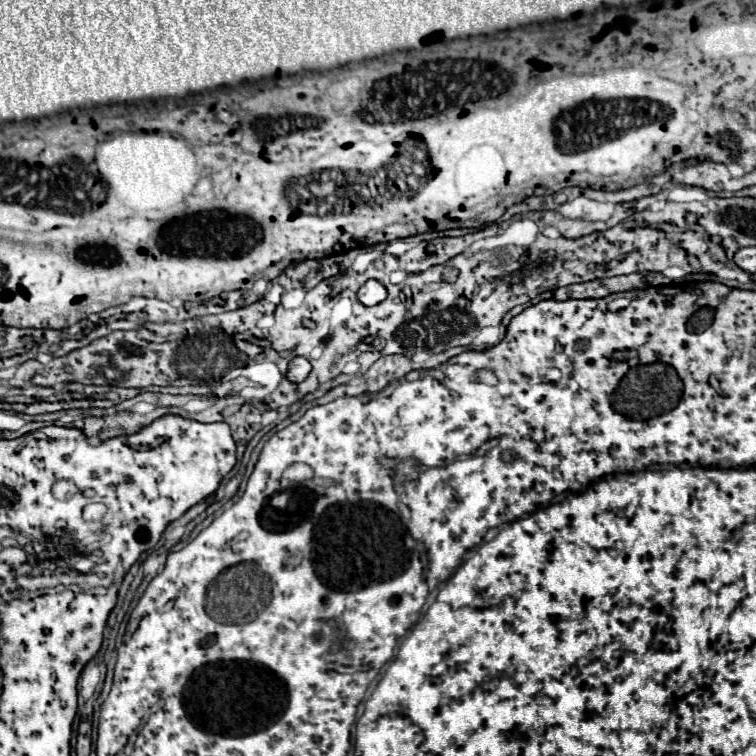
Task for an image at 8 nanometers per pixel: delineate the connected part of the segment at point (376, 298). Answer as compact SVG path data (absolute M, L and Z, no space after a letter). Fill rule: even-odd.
M367 280L367 282L359 288L357 298L359 298L359 302L361 302L363 306L375 306L375 304L379 304L379 302L383 302L383 300L387 298L387 290L385 290L385 286L383 286L381 282L377 282L377 280Z

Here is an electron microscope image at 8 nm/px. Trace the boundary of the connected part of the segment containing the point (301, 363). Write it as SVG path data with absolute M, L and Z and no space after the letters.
M297 356L297 358L293 358L289 362L287 378L293 380L293 382L301 382L301 380L305 380L309 376L309 372L311 372L311 362L307 358L303 358L303 356Z

